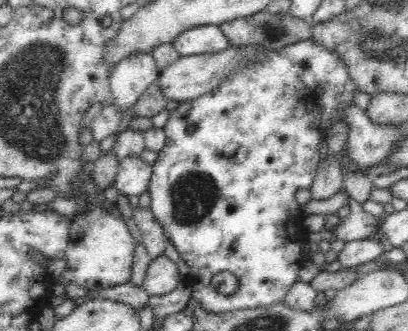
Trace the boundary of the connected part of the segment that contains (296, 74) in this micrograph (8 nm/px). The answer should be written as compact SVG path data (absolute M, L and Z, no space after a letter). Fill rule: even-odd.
M312 40L297 41L287 45L278 51L268 51L265 53L263 62L255 66L248 66L241 72L236 72L231 78L222 82L214 91L205 93L203 96L193 100L181 102L176 110L169 113L169 118L163 126L166 136L165 146L158 152L157 160L153 163L153 172L147 189L150 193L150 209L154 213L156 221L162 225L164 234L171 244L176 247L180 258L190 266L190 274L183 279L193 291L193 297L200 302L200 308L206 313L226 313L229 311L263 308L278 302L282 302L284 296L294 283L299 282L299 271L307 261L303 257L302 247L306 237L302 237L302 231L307 228L304 225L305 218L299 213L299 205L296 202L296 193L302 188L308 190L312 184L312 176L316 172L316 167L320 163L318 156L318 143L325 132L338 121L336 107L352 102L352 93L357 89L356 84L346 72L344 60L336 54ZM188 125L194 125L194 132L188 134ZM229 271L236 276L239 287L231 294L220 294L211 287L211 278L218 272Z

